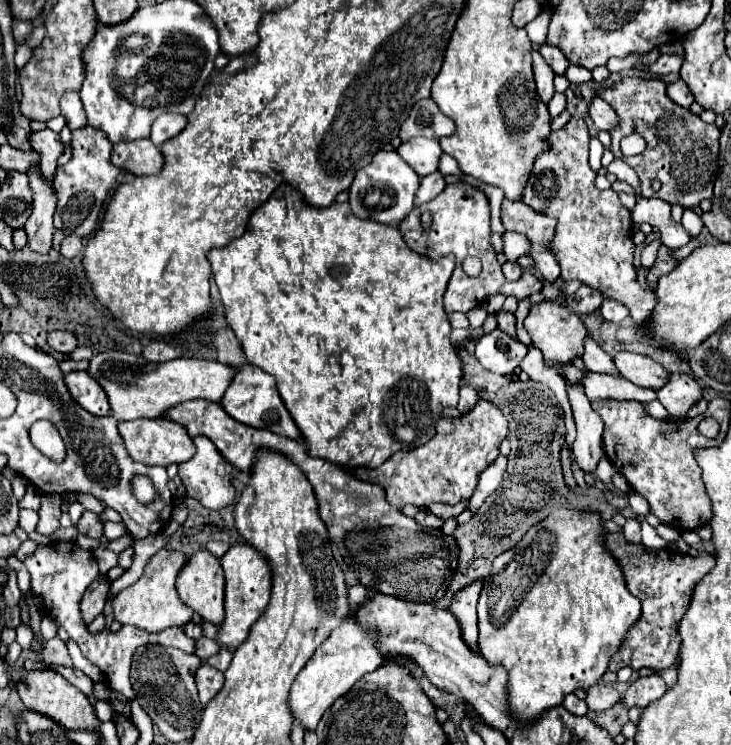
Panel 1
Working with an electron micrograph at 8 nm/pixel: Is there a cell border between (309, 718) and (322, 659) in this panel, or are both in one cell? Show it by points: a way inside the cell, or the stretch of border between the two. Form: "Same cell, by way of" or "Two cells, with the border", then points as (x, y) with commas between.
Same cell, by way of (304, 716)

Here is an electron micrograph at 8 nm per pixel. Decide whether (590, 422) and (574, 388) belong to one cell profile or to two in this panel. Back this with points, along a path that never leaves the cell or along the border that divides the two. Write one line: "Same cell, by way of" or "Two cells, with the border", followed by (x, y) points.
Same cell, by way of (586, 425)

